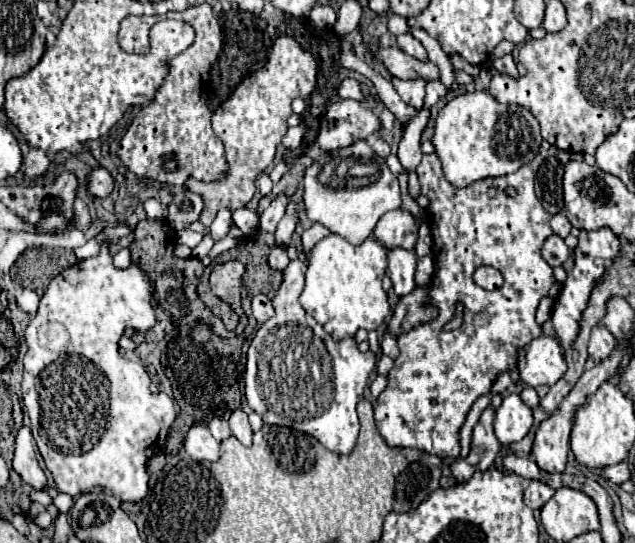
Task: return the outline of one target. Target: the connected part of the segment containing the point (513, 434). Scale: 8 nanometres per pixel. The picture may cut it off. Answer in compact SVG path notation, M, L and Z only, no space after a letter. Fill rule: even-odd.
M506 395L494 415L494 433L502 445L510 445L530 431L532 421L532 409L522 403L520 395Z

